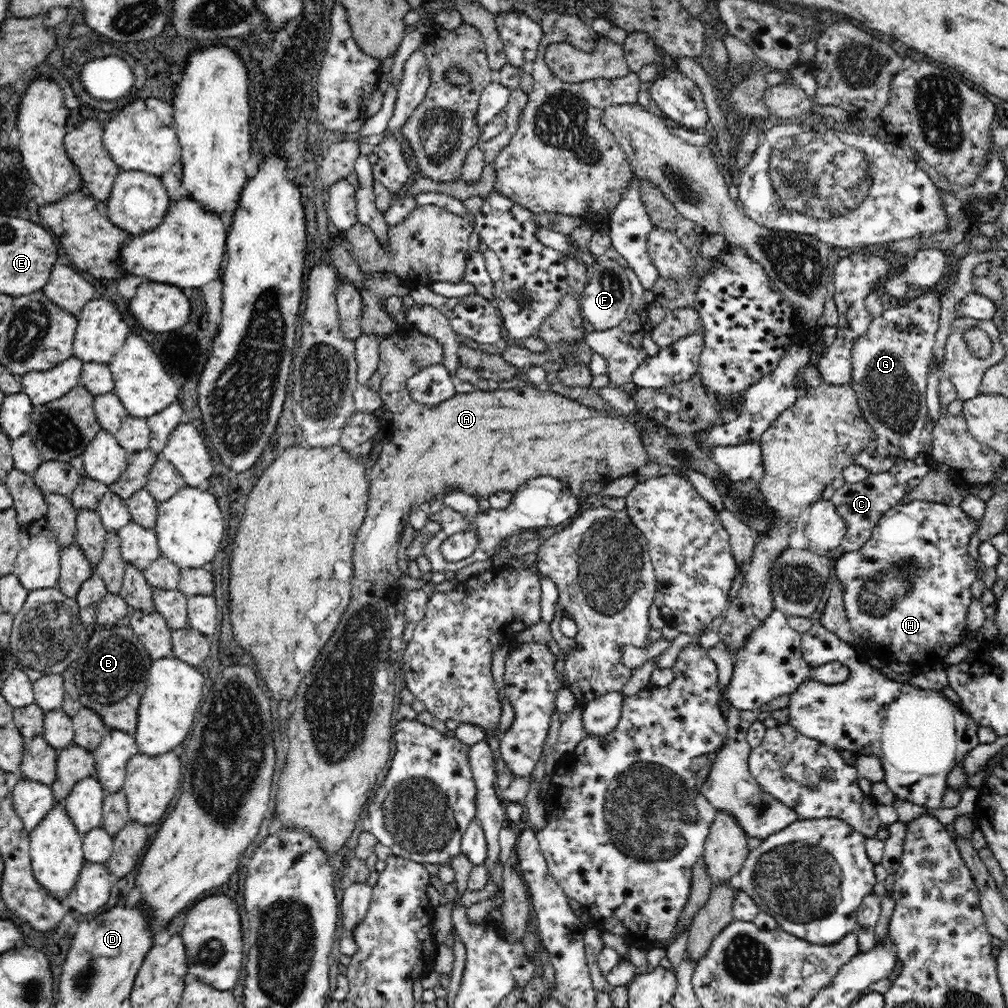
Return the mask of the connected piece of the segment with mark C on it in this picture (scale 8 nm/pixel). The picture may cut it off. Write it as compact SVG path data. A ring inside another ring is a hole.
M925 455L904 460L900 464L894 464L888 472L869 473L862 482L856 484L845 483L836 489L831 501L836 507L836 513L846 521L847 531L842 539L841 546L845 552L852 552L862 548L862 545L870 538L873 528L878 524L880 518L890 508L898 506L904 495L909 491L908 480L922 478L931 471Z

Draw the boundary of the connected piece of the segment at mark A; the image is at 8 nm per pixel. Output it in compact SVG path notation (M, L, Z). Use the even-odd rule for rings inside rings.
M407 325L405 327L398 327L395 329L395 332L386 336L380 341L380 350L379 350L379 363L378 363L378 373L382 375L382 384L380 386L379 395L382 399L383 406L380 409L379 415L379 428L378 428L378 437L377 441L382 444L382 450L377 460L374 462L371 471L368 474L368 479L370 481L370 488L368 488L368 510L366 510L366 517L364 523L358 528L357 537L354 545L353 552L353 591L352 598L349 602L349 605L344 611L344 616L342 616L342 624L338 624L334 636L328 640L326 648L322 648L320 656L318 656L318 662L314 664L312 672L306 674L306 678L302 680L300 688L298 688L298 694L296 694L296 708L288 720L288 740L290 740L290 750L288 750L288 758L286 758L286 766L280 774L280 782L278 782L278 790L275 794L275 814L278 812L278 816L283 818L281 820L281 826L286 827L296 827L300 829L306 829L306 832L312 835L312 838L318 841L319 846L323 849L327 856L337 853L339 850L346 845L346 840L352 834L356 822L360 816L360 810L362 806L369 802L369 798L374 792L374 786L376 784L378 774L380 770L388 764L390 760L390 753L392 753L392 710L394 710L394 684L390 682L386 688L382 688L378 682L376 682L376 674L386 668L386 664L362 664L362 662L388 662L389 658L394 657L390 650L390 621L389 621L389 607L395 603L399 598L400 593L400 578L402 573L398 567L398 559L400 558L399 552L402 550L402 544L400 543L400 536L402 536L402 530L406 524L409 524L409 514L412 510L412 506L423 506L427 507L427 502L432 502L432 500L442 499L442 496L451 490L452 488L460 488L462 492L473 496L475 499L478 498L489 498L490 494L494 492L510 492L514 493L522 484L526 484L530 479L538 476L553 476L554 478L561 480L576 496L582 492L582 484L584 482L592 482L592 480L598 480L603 483L609 482L612 479L620 478L621 476L635 475L636 469L640 466L644 466L651 462L649 459L649 454L643 445L643 440L641 436L645 433L646 429L656 429L664 427L667 434L684 434L689 436L694 436L697 433L702 431L708 431L712 427L723 424L726 422L724 420L724 414L728 414L727 421L732 417L735 417L741 411L744 402L744 394L742 394L742 400L736 404L736 406L730 406L730 408L725 408L721 406L721 400L718 400L715 397L713 392L706 391L704 385L702 385L702 377L700 377L700 372L698 372L691 380L687 382L682 382L679 384L671 385L670 387L663 387L660 389L648 389L648 388L636 388L637 390L631 394L634 403L636 403L636 410L634 414L623 414L618 409L612 412L606 412L605 410L596 410L595 408L588 408L585 404L580 404L576 400L566 398L560 393L555 393L554 391L542 391L541 389L534 388L528 384L522 384L519 388L512 390L494 390L494 391L480 391L477 388L469 393L456 393L454 396L451 396L448 400L445 400L443 403L437 404L436 406L432 405L423 405L416 402L411 396L410 391L407 390L407 380L418 374L420 370L423 370L425 367L430 365L436 365L442 363L443 354L445 351L442 348L442 345L434 338L424 334L415 328ZM658 396L670 396L670 398L678 398L678 411L677 412L668 412L664 410L662 406L658 406L656 398Z

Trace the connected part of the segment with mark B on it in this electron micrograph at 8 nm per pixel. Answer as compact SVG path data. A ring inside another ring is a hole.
M116 624L94 631L78 657L77 672L73 676L80 702L94 710L110 730L120 730L134 736L139 704L153 661L132 627Z

